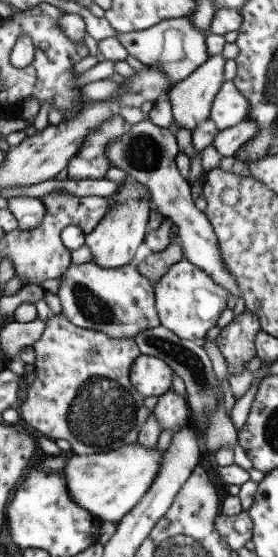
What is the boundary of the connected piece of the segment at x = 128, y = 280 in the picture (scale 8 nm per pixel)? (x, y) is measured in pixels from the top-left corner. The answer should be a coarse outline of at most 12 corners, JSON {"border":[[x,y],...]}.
{"border":[[70,263],[61,314],[112,339],[160,323],[153,285],[130,264]]}

